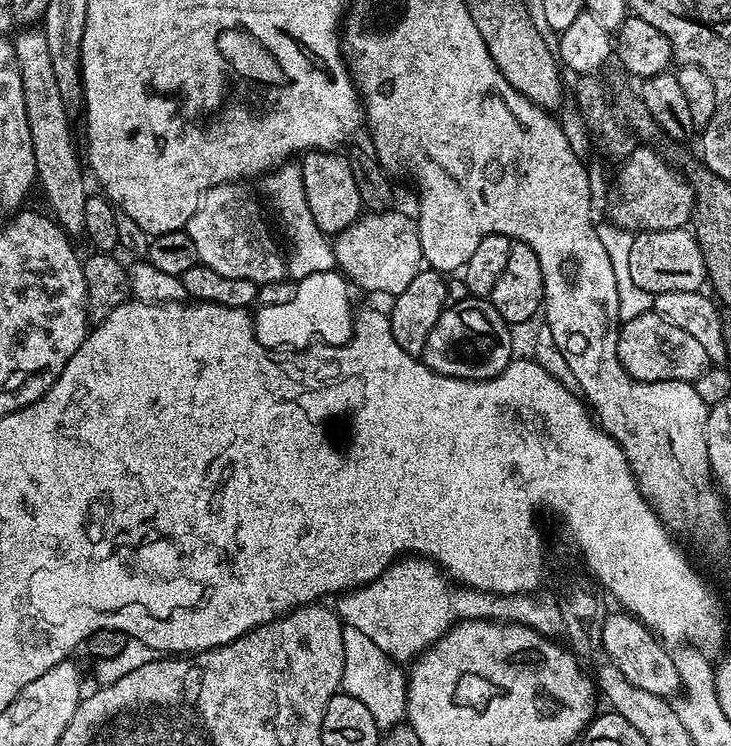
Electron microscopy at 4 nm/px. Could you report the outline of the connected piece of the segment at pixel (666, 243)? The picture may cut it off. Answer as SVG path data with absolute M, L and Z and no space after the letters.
M687 227L682 228L649 228L637 231L634 235L634 246L628 252L630 262L630 278L642 290L650 293L666 290L701 291L705 287L708 271L702 258L702 250L698 246L695 235Z

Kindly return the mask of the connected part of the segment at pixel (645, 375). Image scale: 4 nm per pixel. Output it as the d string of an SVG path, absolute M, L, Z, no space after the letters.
M640 310L628 321L621 323L616 337L616 353L622 366L635 380L658 382L659 380L696 381L709 367L710 361L706 350L686 330L678 330L666 318L654 310Z

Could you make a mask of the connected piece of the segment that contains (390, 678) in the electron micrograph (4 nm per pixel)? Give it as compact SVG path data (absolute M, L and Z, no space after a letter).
M345 627L342 634L342 650L344 651L344 673L340 679L340 688L346 694L358 698L370 714L374 714L374 722L382 730L387 730L401 723L408 710L408 678L397 661L391 660L366 634Z

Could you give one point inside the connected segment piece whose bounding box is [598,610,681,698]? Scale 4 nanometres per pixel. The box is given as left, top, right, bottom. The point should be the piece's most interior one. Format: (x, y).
(639, 654)

